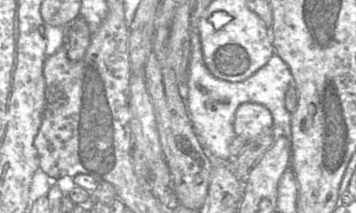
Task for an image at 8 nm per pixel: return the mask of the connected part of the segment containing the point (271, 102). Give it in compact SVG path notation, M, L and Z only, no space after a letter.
M191 30L192 55L187 78L186 105L197 136L215 161L230 162L229 146L235 137L235 113L239 105L247 102L265 106L271 113L278 134L291 138L291 113L285 107L285 94L294 79L288 65L274 52L269 61L253 75L241 82L216 78L205 64L201 37Z

